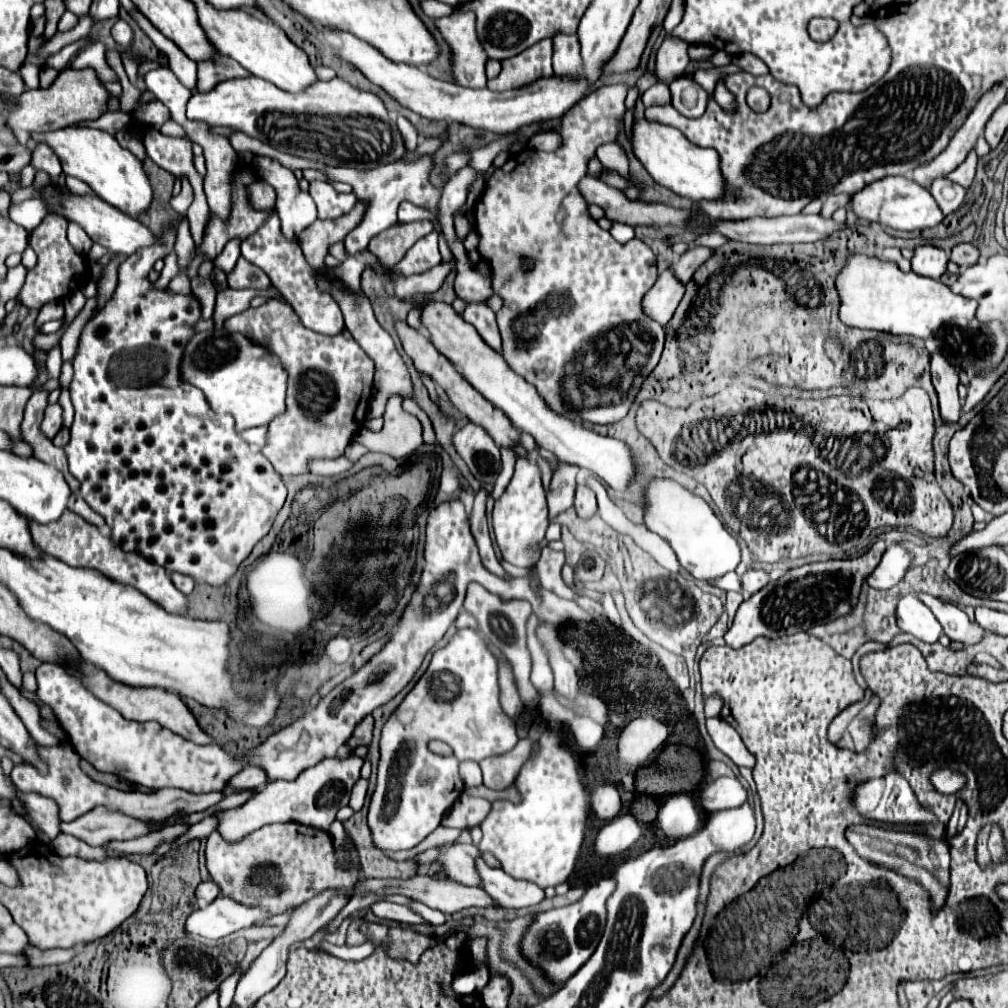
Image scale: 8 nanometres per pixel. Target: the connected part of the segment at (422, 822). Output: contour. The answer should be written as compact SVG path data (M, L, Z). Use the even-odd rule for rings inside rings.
M457 630L449 644L433 652L433 660L425 676L415 684L415 688L405 696L399 708L391 714L381 732L381 760L377 774L377 788L369 806L369 828L371 840L377 850L411 850L421 840L425 840L441 822L441 816L453 806L453 802L463 792L463 782L459 778L459 764L465 758L483 760L487 756L497 756L513 750L517 744L513 720L505 716L499 704L499 684L497 684L497 658L487 648L485 638L473 630ZM431 740L441 740L451 746L451 756L439 756L429 750Z

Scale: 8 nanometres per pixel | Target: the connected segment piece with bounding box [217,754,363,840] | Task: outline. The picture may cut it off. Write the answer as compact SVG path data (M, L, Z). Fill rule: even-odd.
M349 754L347 758L325 758L313 768L307 768L301 772L295 780L271 780L261 788L247 804L233 810L221 810L219 814L219 832L227 840L239 840L245 834L273 822L297 822L321 830L329 830L331 822L335 820L335 814L341 806L347 806L349 794L353 784L359 780L361 772L361 758L355 754Z

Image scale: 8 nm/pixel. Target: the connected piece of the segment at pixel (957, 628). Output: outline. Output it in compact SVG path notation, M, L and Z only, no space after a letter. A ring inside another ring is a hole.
M919 592L915 596L921 598L921 602L925 602L927 608L931 608L935 618L941 622L943 632L951 640L959 640L963 644L975 644L983 638L985 630L981 630L977 624L971 624L967 614L961 608L957 608L955 604L943 602L943 600L939 600L935 596L929 596L925 592Z

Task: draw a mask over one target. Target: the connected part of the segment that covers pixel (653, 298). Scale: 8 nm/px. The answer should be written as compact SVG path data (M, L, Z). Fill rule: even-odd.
M667 268L659 274L655 286L647 292L643 300L643 308L653 320L665 326L671 320L683 294L685 294L685 286L681 284L681 280L677 280L677 276L673 276L673 270Z

